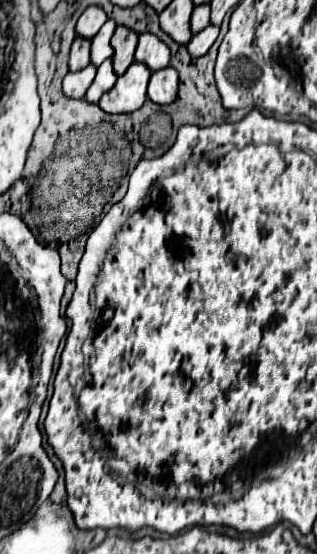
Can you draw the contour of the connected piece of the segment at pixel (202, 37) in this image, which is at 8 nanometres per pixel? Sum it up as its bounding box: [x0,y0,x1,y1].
[187,24,219,56]

